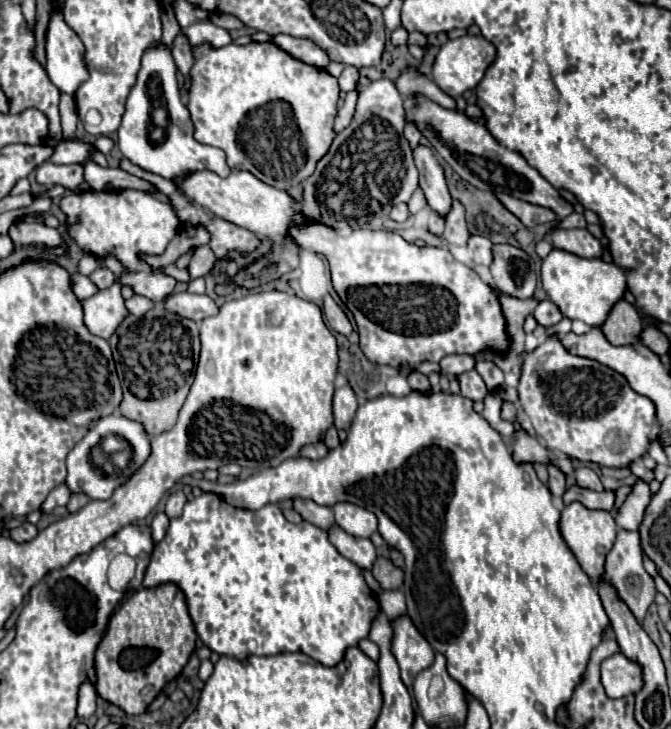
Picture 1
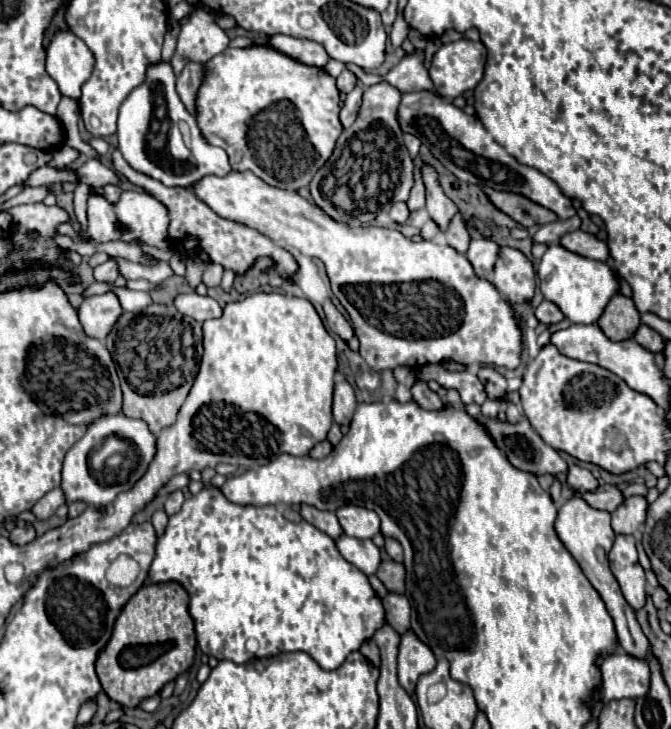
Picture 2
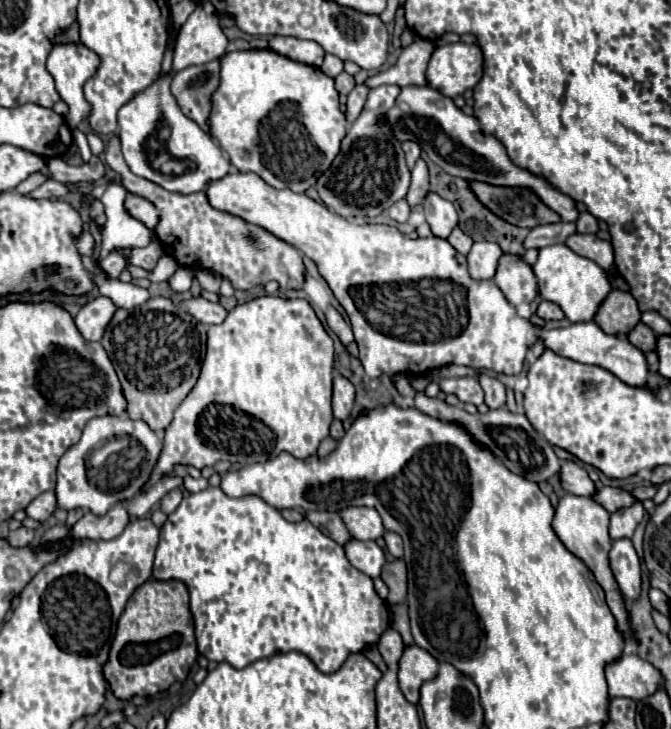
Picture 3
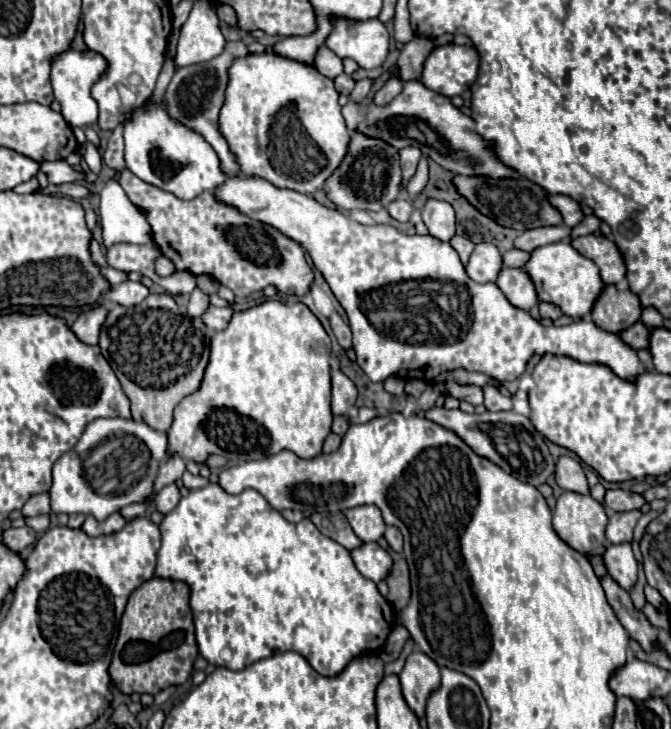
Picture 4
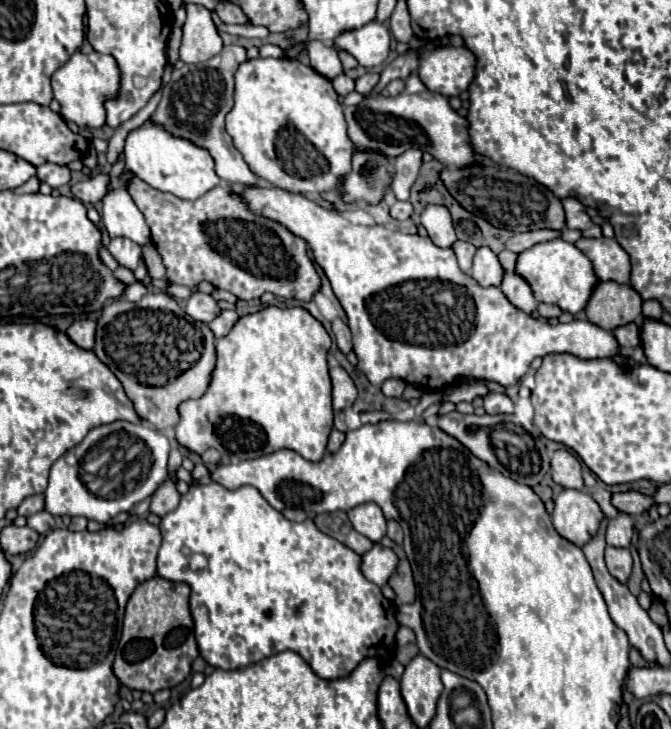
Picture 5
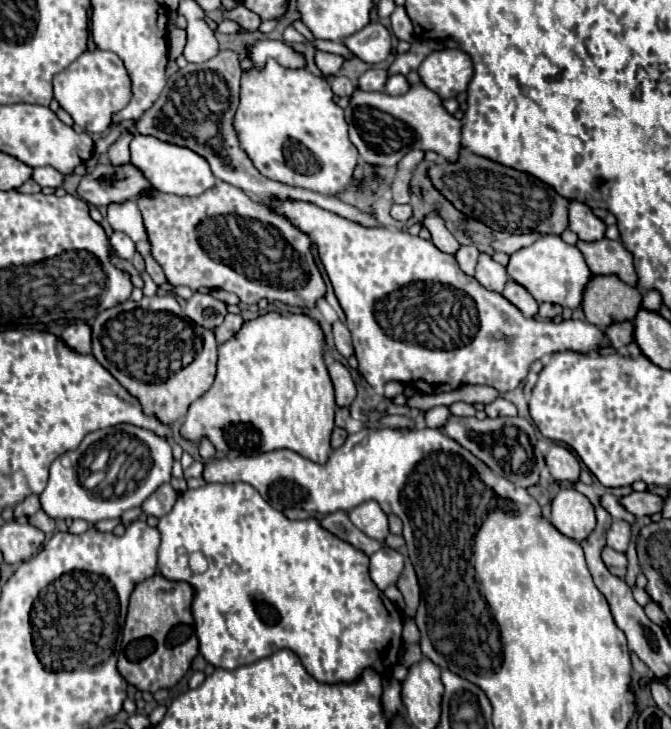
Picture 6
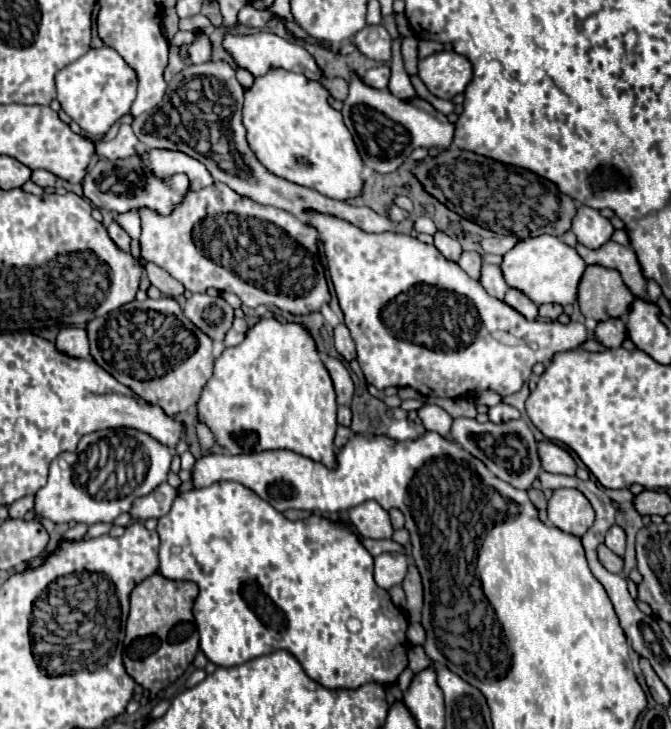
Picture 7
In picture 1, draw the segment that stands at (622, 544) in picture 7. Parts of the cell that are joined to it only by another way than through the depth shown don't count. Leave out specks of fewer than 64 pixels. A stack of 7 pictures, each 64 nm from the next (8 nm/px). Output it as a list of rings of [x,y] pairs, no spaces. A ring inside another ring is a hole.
[[[638,478],[632,486],[632,492],[628,494],[628,498],[624,500],[620,512],[614,516],[616,524],[624,530],[638,530],[642,518],[644,518],[644,510],[650,502],[650,484],[644,482],[642,478]]]

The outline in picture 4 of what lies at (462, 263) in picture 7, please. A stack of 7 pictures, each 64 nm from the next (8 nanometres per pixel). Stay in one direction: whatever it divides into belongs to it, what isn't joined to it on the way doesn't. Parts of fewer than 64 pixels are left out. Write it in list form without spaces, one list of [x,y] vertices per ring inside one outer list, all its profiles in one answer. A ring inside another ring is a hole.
[[[456,234],[456,236],[450,240],[450,244],[452,244],[452,248],[458,252],[460,260],[466,264],[466,262],[468,262],[468,258],[470,258],[470,254],[472,254],[472,250],[474,250],[472,240],[468,240],[468,238],[464,238],[464,236],[458,236],[458,234]]]

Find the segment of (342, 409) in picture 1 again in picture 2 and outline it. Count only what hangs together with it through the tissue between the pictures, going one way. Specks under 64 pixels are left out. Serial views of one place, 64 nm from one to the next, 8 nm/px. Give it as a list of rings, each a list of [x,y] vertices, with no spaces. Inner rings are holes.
[[[340,382],[334,388],[334,422],[340,426],[348,426],[356,412],[356,396],[348,382]]]

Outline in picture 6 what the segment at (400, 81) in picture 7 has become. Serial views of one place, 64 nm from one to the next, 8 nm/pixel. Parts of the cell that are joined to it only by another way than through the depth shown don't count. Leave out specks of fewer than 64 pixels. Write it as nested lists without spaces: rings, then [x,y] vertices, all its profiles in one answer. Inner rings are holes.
[[[396,74],[396,76],[388,78],[388,82],[386,82],[386,92],[388,92],[390,96],[400,96],[400,94],[404,94],[406,90],[408,90],[408,82],[406,82],[404,76]]]

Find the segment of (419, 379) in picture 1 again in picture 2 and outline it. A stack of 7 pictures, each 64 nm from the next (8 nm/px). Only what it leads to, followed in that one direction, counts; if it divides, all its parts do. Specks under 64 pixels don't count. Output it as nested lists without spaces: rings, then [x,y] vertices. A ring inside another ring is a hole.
[[[416,380],[414,386],[412,386],[412,398],[422,406],[422,408],[428,408],[428,410],[436,410],[440,408],[444,402],[438,398],[438,394],[434,394],[428,384],[424,380]]]

